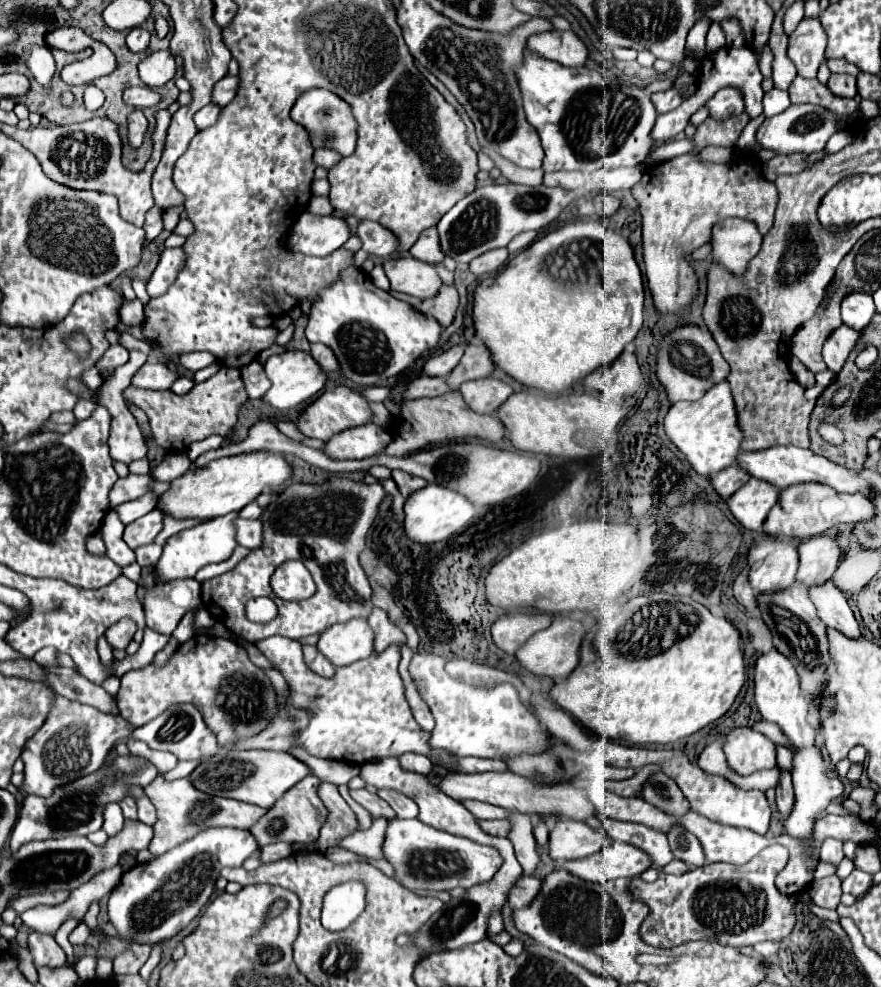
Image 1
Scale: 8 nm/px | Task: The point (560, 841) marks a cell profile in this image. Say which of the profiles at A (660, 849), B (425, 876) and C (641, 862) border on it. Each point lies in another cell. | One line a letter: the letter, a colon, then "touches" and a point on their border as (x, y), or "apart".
A: touches (607, 834)
B: apart
C: touches (589, 856)

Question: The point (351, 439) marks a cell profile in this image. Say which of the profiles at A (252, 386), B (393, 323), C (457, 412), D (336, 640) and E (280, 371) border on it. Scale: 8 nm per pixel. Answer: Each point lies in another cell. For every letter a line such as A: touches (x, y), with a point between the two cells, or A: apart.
A: apart
B: apart
C: touches (391, 441)
D: apart
E: apart

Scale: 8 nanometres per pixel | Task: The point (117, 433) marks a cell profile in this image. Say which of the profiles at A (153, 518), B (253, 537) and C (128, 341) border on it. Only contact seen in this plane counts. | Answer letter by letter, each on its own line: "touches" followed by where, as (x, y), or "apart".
A: apart
B: apart
C: touches (140, 352)

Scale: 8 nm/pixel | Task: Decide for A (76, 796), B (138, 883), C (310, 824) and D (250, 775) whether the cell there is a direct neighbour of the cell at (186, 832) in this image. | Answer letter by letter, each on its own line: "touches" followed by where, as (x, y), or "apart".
A: touches (151, 781)
B: touches (201, 831)
C: touches (256, 824)
D: touches (224, 796)

